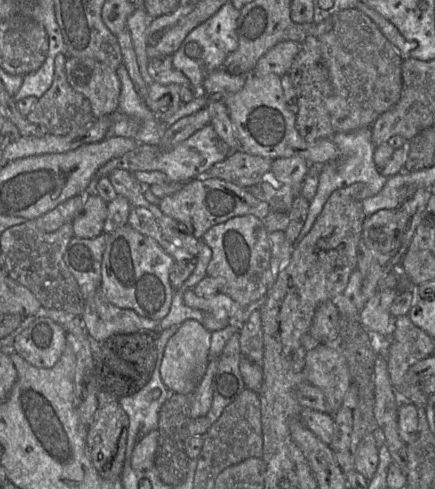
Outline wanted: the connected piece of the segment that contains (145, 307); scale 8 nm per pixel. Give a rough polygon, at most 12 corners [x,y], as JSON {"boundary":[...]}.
{"boundary":[[126,224],[107,236],[101,289],[160,322],[175,260]]}

